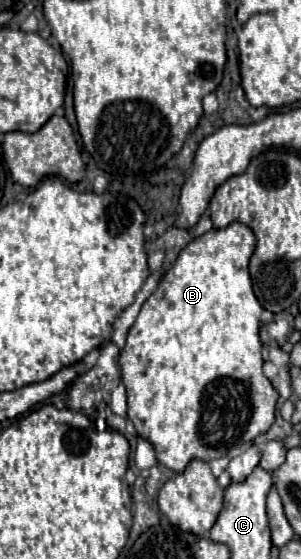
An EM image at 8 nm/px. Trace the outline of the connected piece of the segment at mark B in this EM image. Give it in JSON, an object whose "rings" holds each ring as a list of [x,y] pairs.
{"rings":[[[232,222],[226,228],[212,228],[210,232],[194,238],[176,258],[176,262],[166,270],[166,274],[162,276],[158,288],[152,292],[152,296],[142,304],[142,310],[136,318],[136,322],[132,324],[128,336],[126,336],[126,346],[120,354],[120,368],[122,368],[122,384],[126,386],[126,394],[128,394],[128,418],[130,422],[134,422],[134,428],[140,436],[146,436],[156,450],[156,458],[162,466],[174,470],[176,474],[180,474],[186,464],[194,458],[218,458],[218,456],[226,456],[228,448],[234,444],[234,450],[244,450],[252,444],[252,440],[266,432],[272,422],[274,422],[274,410],[276,410],[276,400],[278,394],[272,388],[270,380],[264,376],[262,372],[262,342],[260,342],[260,314],[262,314],[262,306],[258,304],[254,290],[252,290],[252,282],[250,282],[249,262],[252,252],[256,246],[256,238],[254,232],[240,222]]]}

